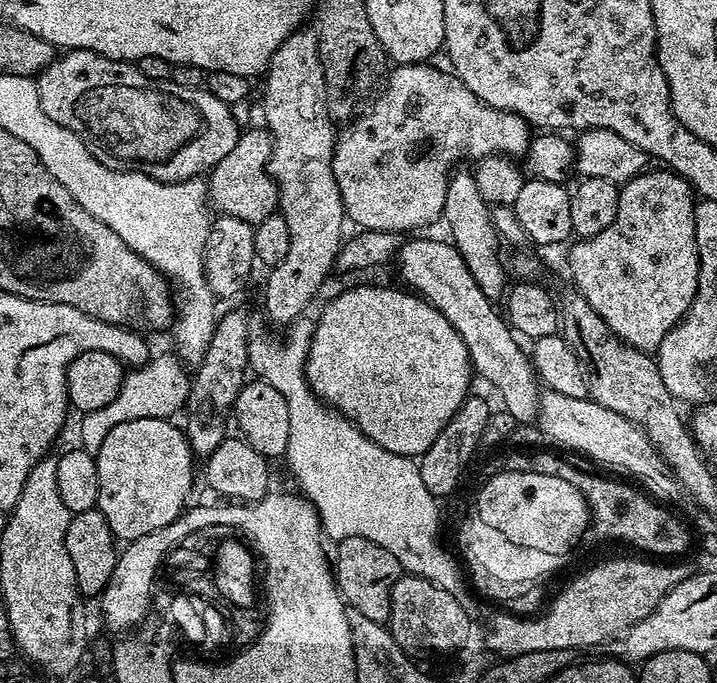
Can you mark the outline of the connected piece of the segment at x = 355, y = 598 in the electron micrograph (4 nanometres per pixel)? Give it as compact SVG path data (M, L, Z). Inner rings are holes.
M357 536L339 541L335 548L334 575L345 605L351 611L361 612L366 618L384 624L392 611L392 586L402 575L398 558L394 558L390 550Z

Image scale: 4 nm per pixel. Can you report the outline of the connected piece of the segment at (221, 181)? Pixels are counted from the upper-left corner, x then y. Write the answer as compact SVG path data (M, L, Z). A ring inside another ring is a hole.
M247 128L241 131L234 149L215 164L208 174L208 198L211 207L221 215L236 217L253 226L273 215L279 207L277 184L268 172L272 139L267 129Z

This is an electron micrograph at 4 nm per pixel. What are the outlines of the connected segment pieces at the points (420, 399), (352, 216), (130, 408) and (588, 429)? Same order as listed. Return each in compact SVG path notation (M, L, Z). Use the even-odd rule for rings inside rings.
M364 284L361 288L348 288L345 292L340 292L324 308L324 313L320 316L320 321L315 321L312 329L312 341L308 347L308 360L304 364L304 375L308 378L308 384L314 390L318 399L323 400L329 408L335 408L340 415L346 417L355 428L366 438L373 440L382 450L390 450L390 454L402 454L419 458L424 455L426 450L438 438L440 431L454 418L454 414L462 406L462 402L470 394L468 388L474 381L474 369L472 360L468 357L466 342L450 326L450 322L442 313L434 307L423 296L411 291L400 288L375 288L372 284Z
M431 63L422 64L402 64L393 67L393 72L387 73L386 79L383 81L382 87L379 89L380 97L376 100L376 105L369 110L365 116L357 115L355 119L347 125L349 126L345 132L341 131L336 137L336 149L334 150L334 158L332 159L332 169L334 170L334 178L338 182L338 190L340 197L344 203L344 211L347 219L352 220L360 230L373 232L374 230L382 230L383 232L395 232L397 234L408 234L411 228L424 228L427 224L432 224L441 219L444 214L444 203L446 202L446 186L448 185L448 177L450 173L457 167L459 160L472 160L471 162L479 162L485 156L507 156L509 158L520 158L527 153L530 145L530 125L527 120L521 118L518 114L508 112L504 108L495 108L489 104L483 104L481 100L473 94L470 89L465 86L461 80L451 71L439 72L436 68L431 68Z
M169 354L164 360L164 368L147 369L148 376L126 378L114 398L102 410L83 413L80 419L79 447L95 453L106 442L106 434L114 430L114 426L122 426L122 422L134 422L134 418L172 418L175 412L188 403L190 372L179 356Z
M551 390L541 391L540 415L538 425L556 444L569 448L572 452L581 452L600 464L609 464L617 468L625 477L631 478L649 496L660 502L681 499L680 483L674 478L670 466L658 454L658 450L646 438L646 434L634 422L622 418L614 410L606 410L606 406L596 404L591 398L566 398L566 394L558 394Z

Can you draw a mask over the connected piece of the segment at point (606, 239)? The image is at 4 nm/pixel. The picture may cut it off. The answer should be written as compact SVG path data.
M645 170L634 179L628 181L627 184L620 188L620 197L618 198L618 214L614 218L614 222L610 222L610 226L606 226L606 230L602 230L602 234L594 234L587 238L577 239L576 245L568 252L568 268L572 271L572 280L576 283L575 291L579 295L586 298L586 302L590 302L590 306L594 306L594 310L602 318L602 322L606 322L606 326L610 326L610 330L632 348L637 348L640 352L649 354L655 353L660 347L660 343L666 334L670 334L670 330L680 319L688 313L690 306L696 297L698 290L698 278L700 277L700 255L698 254L698 242L696 241L696 226L694 218L696 214L697 197L694 195L694 189L688 181L684 180L677 172L671 170L659 170L660 172L652 172L653 170Z

